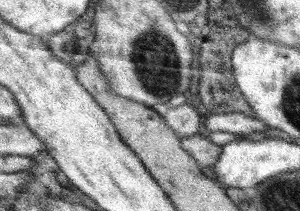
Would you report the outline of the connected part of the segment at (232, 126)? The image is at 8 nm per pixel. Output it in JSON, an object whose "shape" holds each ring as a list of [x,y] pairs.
{"shape":[[[242,113],[236,114],[212,114],[204,117],[202,132],[226,132],[238,137],[246,136],[250,133],[264,133],[268,131],[266,124],[256,116],[248,116]]]}

